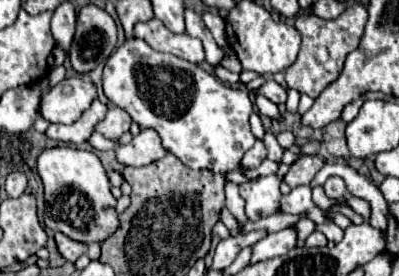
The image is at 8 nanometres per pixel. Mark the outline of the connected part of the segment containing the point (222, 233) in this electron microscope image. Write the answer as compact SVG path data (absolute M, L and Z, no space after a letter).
M218 221L214 225L212 230L212 248L209 255L212 255L212 253L214 252L216 246L218 245L221 239L225 239L229 236L230 236L230 233L227 227L225 227L225 225L221 221Z

